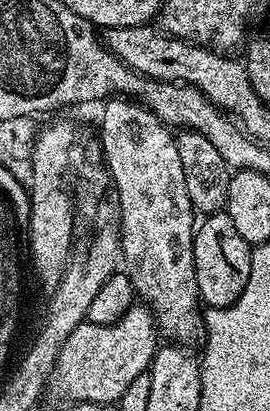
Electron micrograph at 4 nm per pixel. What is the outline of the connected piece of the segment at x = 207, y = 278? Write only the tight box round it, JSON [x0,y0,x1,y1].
[193,211,252,309]

